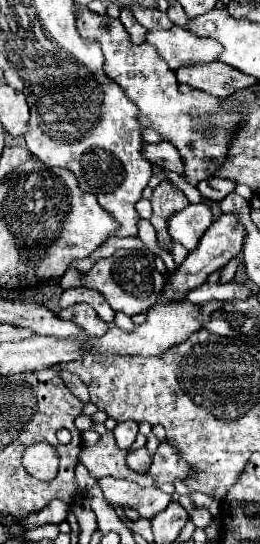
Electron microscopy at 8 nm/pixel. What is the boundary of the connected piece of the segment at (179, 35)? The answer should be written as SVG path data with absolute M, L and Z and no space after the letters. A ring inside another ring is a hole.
M177 25L171 29L149 31L147 43L157 47L159 55L167 61L171 71L177 71L193 63L219 61L219 55L223 53L223 47L215 39L197 37ZM183 57L197 57L197 59L183 59Z

